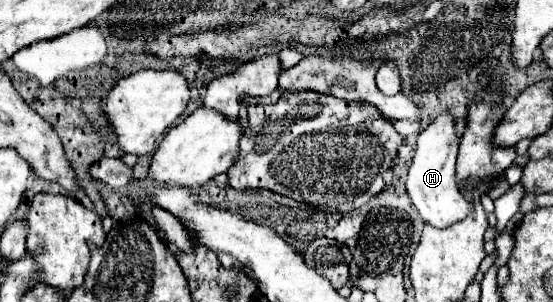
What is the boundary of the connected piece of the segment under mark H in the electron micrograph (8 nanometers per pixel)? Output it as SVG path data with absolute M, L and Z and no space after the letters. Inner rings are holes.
M444 110L438 118L434 118L416 138L416 154L412 166L408 170L406 190L412 198L412 204L420 212L426 224L436 228L448 228L470 214L470 204L464 200L456 186L456 156L458 156L458 134L456 120L450 110Z

